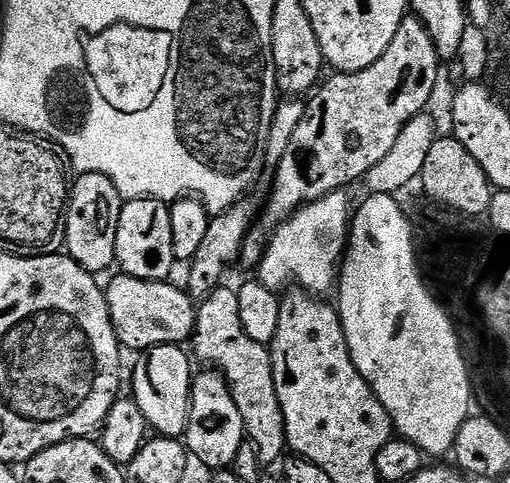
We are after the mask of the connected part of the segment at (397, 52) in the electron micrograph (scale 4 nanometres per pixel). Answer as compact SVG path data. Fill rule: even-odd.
M414 16L401 20L401 28L397 28L397 36L393 36L393 44L369 68L352 74L332 73L310 95L306 103L304 119L301 120L289 140L288 151L284 158L274 167L275 183L271 186L271 199L267 202L267 211L263 214L263 226L267 232L274 231L283 225L297 210L303 209L308 202L315 202L326 194L342 191L350 182L366 179L389 152L393 152L393 144L397 144L397 136L418 114L428 109L431 97L435 94L435 85L439 82L439 65L441 59L437 48L433 48L433 40L429 32L425 32L425 24Z

